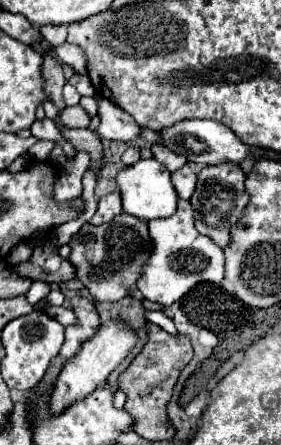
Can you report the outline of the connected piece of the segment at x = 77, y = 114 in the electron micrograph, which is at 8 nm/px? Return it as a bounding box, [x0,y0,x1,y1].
[58,105,92,129]

